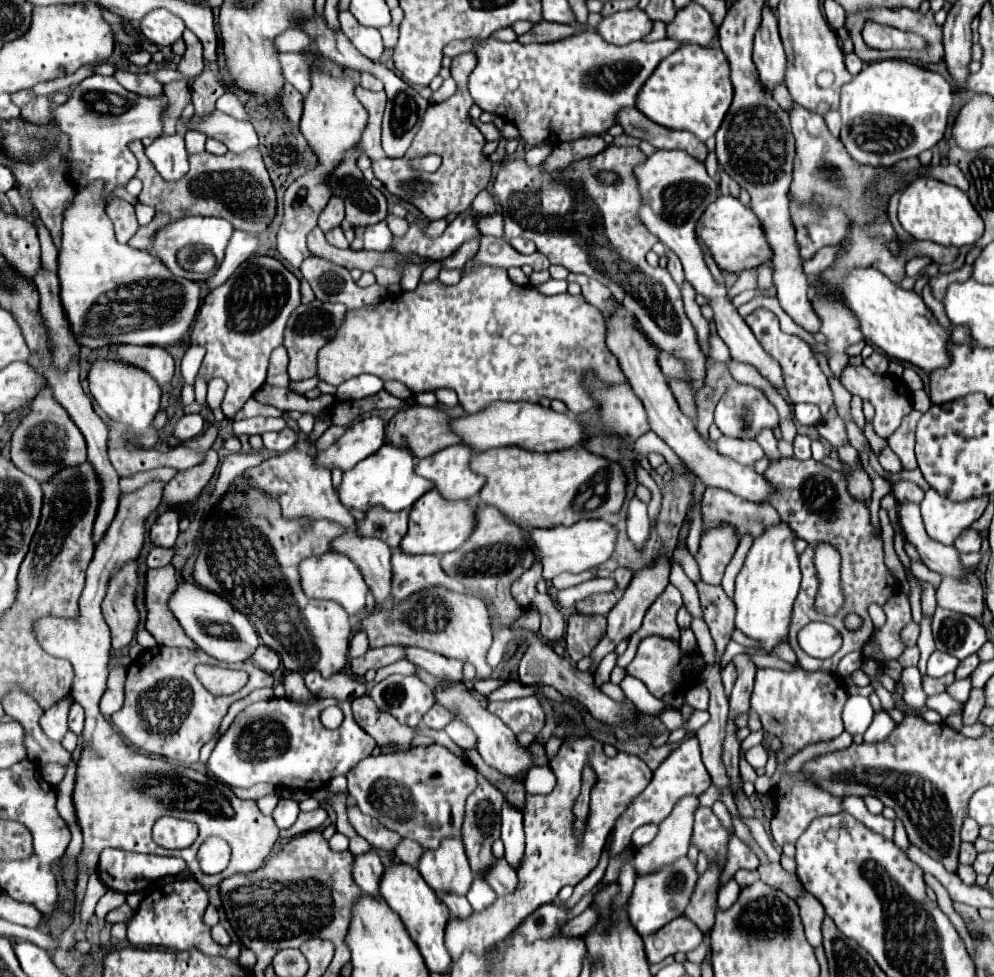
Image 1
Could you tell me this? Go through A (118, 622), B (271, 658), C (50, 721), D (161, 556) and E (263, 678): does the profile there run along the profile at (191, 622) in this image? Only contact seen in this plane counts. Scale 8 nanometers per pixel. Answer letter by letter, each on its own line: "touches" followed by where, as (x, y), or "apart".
A: apart
B: touches (255, 650)
C: apart
D: apart
E: touches (211, 656)

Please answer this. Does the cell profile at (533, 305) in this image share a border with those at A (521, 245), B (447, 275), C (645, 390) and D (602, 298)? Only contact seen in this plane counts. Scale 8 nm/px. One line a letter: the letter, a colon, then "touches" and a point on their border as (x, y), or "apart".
A: apart
B: touches (452, 284)
C: touches (612, 351)
D: touches (593, 305)

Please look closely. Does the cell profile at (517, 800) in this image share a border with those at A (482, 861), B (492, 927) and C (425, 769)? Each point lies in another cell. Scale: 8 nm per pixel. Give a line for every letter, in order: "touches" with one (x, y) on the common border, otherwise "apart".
A: touches (493, 785)
B: touches (524, 803)
C: touches (472, 765)

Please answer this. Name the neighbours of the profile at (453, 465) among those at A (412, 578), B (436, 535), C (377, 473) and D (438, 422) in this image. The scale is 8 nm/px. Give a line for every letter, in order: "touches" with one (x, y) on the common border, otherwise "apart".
A: apart
B: touches (448, 499)
C: touches (422, 475)
D: touches (438, 450)

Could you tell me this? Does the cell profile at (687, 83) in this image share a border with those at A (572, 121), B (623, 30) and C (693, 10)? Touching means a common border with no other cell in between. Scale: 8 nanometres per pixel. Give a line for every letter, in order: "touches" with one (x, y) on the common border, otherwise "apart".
A: touches (652, 73)
B: apart
C: touches (695, 44)

